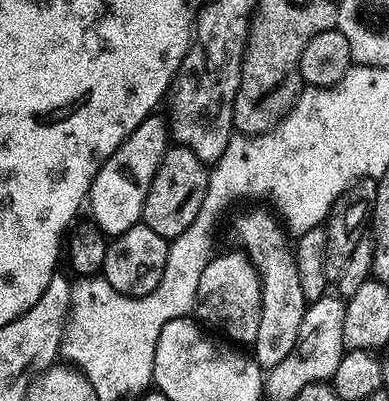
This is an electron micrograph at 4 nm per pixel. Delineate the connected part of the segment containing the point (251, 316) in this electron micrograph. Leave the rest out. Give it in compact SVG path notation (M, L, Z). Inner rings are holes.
M220 252L210 260L210 264L206 264L198 280L194 314L205 327L221 330L216 332L225 339L236 344L250 344L258 336L260 327L260 274L247 253L239 253Z

